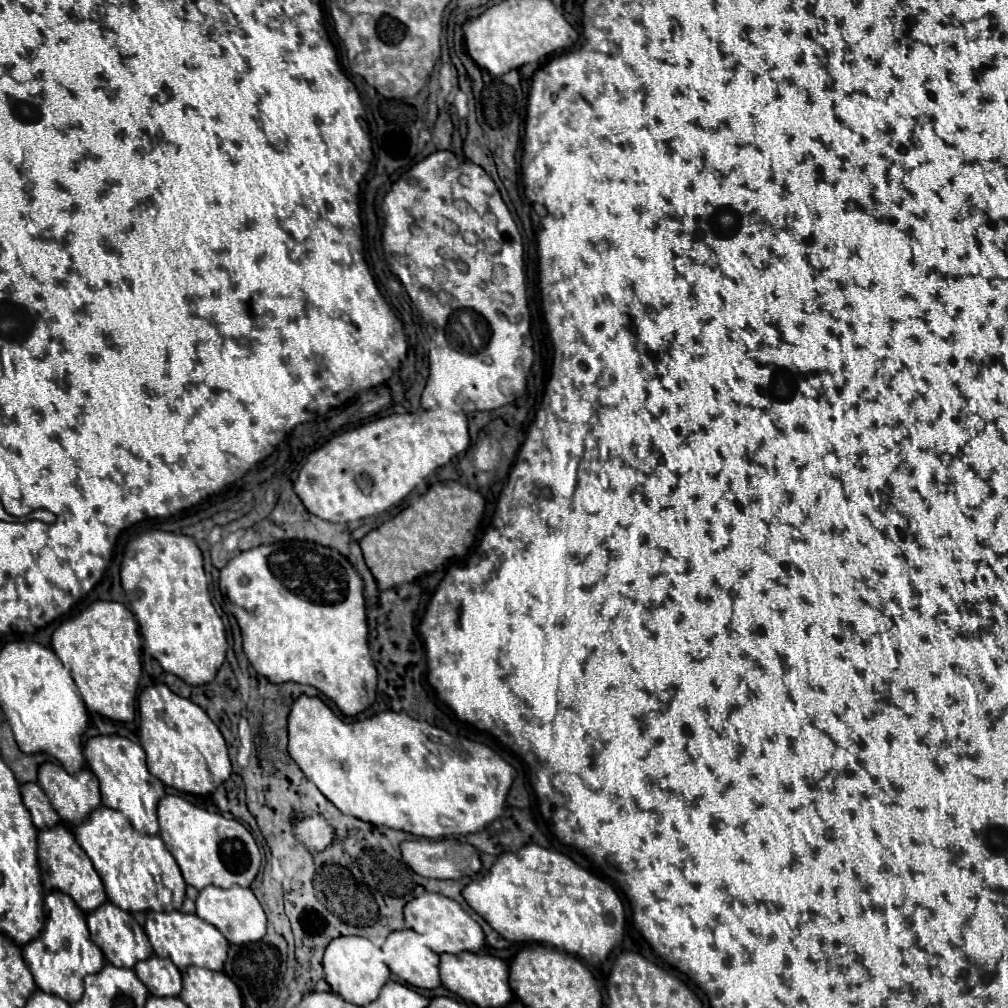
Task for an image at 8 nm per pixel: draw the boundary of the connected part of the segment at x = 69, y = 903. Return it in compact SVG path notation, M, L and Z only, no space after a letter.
M52 890L46 896L44 912L46 926L42 934L22 948L26 966L30 968L40 990L62 996L62 1000L66 1002L78 1002L84 994L84 976L96 974L104 968L102 950L90 940L84 912L78 912L78 906L74 904L74 900L70 900L70 896Z

